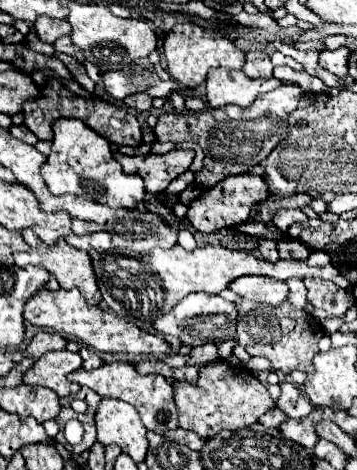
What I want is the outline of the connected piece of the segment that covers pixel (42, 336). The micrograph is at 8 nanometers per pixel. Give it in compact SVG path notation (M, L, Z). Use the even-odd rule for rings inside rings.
M40 331L32 341L30 345L26 347L26 355L32 357L34 361L38 361L44 353L48 351L60 351L60 349L66 349L66 339L62 335L56 335L56 333L46 333L46 331Z

